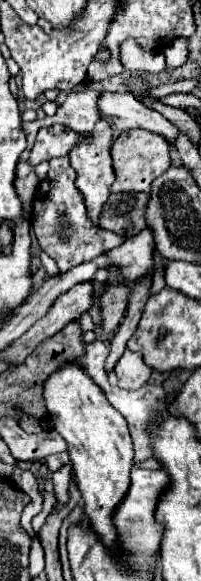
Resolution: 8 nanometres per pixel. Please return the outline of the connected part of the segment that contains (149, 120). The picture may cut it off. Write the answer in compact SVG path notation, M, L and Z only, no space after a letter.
M103 92L103 96L99 98L99 110L101 118L107 120L113 130L143 128L163 136L171 146L179 136L179 128L173 122L137 102L135 96L131 96L129 92Z

